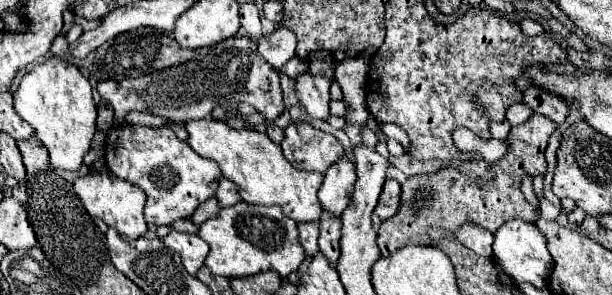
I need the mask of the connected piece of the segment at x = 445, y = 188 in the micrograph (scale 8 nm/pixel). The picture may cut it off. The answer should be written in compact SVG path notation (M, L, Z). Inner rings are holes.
M532 114L524 124L512 126L508 134L508 150L506 154L492 164L492 180L480 182L470 178L468 174L460 172L458 168L442 168L432 176L412 176L402 184L400 190L400 208L398 212L384 220L378 230L378 246L382 256L394 254L398 248L406 244L430 244L430 228L444 228L448 232L456 232L464 224L476 224L488 232L496 232L504 222L520 218L524 222L536 224L538 208L534 208L522 194L520 186L524 176L528 174L534 178L536 174L546 174L546 160L544 148L548 144L550 134L554 132L556 124L540 114Z

